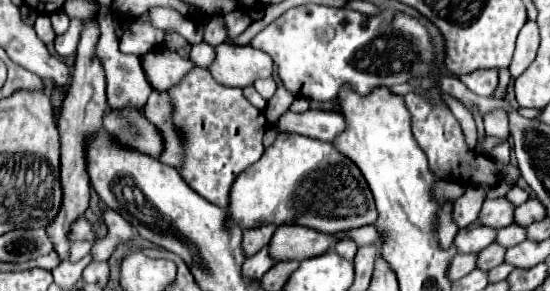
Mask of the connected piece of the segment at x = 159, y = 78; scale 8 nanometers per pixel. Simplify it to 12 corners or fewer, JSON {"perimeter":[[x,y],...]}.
{"perimeter":[[174,51],[142,59],[154,89],[176,87],[196,65]]}

